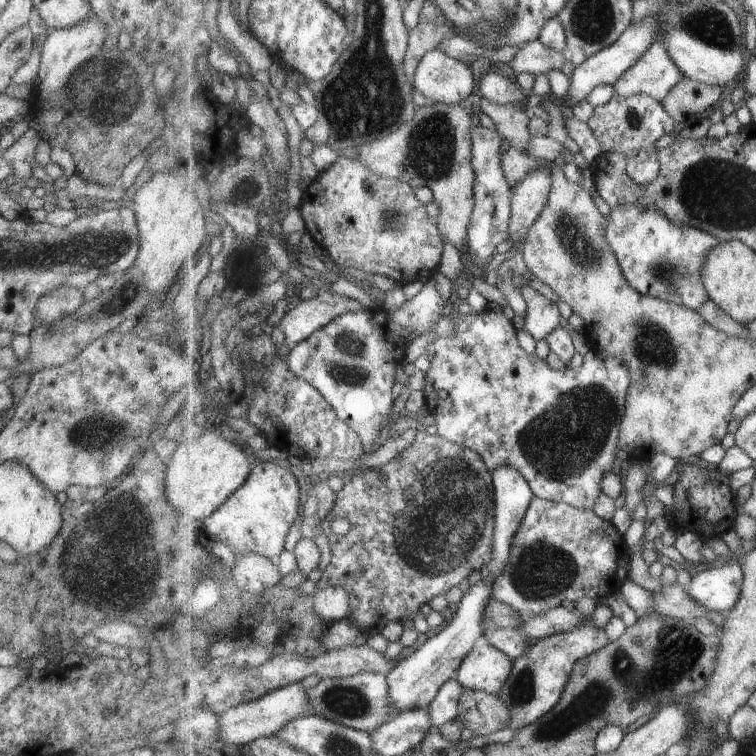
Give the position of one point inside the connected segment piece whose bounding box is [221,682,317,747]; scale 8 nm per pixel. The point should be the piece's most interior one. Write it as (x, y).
(243, 724)

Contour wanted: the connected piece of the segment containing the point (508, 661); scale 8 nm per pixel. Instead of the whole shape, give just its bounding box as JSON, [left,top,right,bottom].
[456,641,515,694]

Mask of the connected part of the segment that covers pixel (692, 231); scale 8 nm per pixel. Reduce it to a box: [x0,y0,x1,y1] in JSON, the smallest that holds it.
[609,206,722,311]

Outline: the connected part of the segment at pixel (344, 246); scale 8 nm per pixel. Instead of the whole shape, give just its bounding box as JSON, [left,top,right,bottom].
[301,156,445,286]

